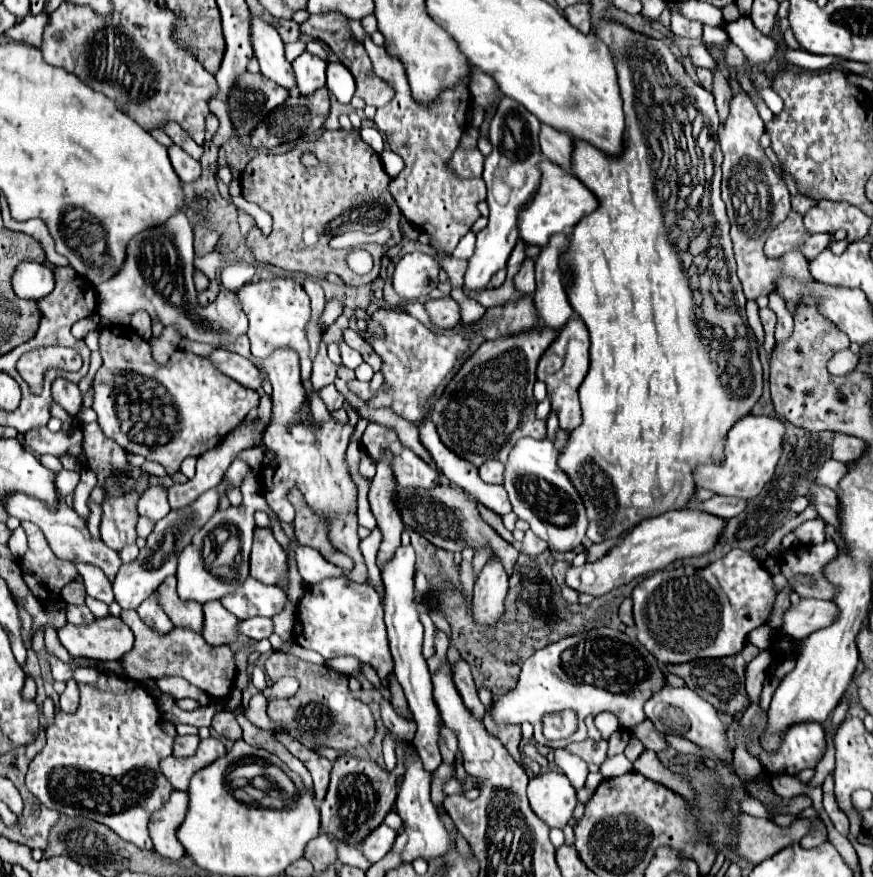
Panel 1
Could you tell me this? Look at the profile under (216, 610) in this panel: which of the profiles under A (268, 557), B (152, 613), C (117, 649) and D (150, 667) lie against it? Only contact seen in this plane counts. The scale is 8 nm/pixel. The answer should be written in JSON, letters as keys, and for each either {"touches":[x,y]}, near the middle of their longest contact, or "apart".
{"A":"apart","B":"apart","C":"apart","D":{"touches":[210,643]}}

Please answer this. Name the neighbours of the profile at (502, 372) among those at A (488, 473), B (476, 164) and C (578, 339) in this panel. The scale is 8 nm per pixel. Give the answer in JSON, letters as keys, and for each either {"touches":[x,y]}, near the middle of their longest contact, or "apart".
{"A":{"touches":[492,459]},"B":"apart","C":{"touches":[543,354]}}

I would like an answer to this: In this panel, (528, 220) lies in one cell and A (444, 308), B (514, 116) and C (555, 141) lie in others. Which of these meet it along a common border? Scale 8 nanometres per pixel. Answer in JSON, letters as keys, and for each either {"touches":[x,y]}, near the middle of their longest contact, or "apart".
{"A":"apart","B":{"touches":[531,200]},"C":{"touches":[556,163]}}

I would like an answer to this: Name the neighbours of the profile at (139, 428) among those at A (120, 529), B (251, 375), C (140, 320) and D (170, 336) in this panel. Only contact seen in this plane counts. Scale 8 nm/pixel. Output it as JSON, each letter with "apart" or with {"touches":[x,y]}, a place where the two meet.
{"A":{"touches":[111,437]},"B":{"touches":[228,375]},"C":{"touches":[138,334]},"D":{"touches":[155,358]}}

